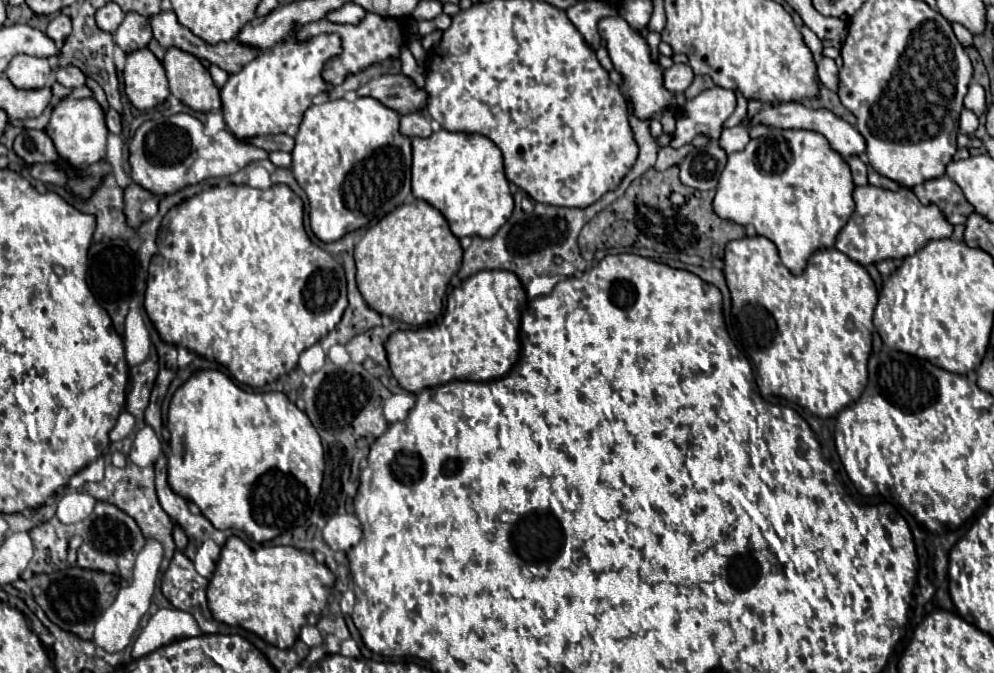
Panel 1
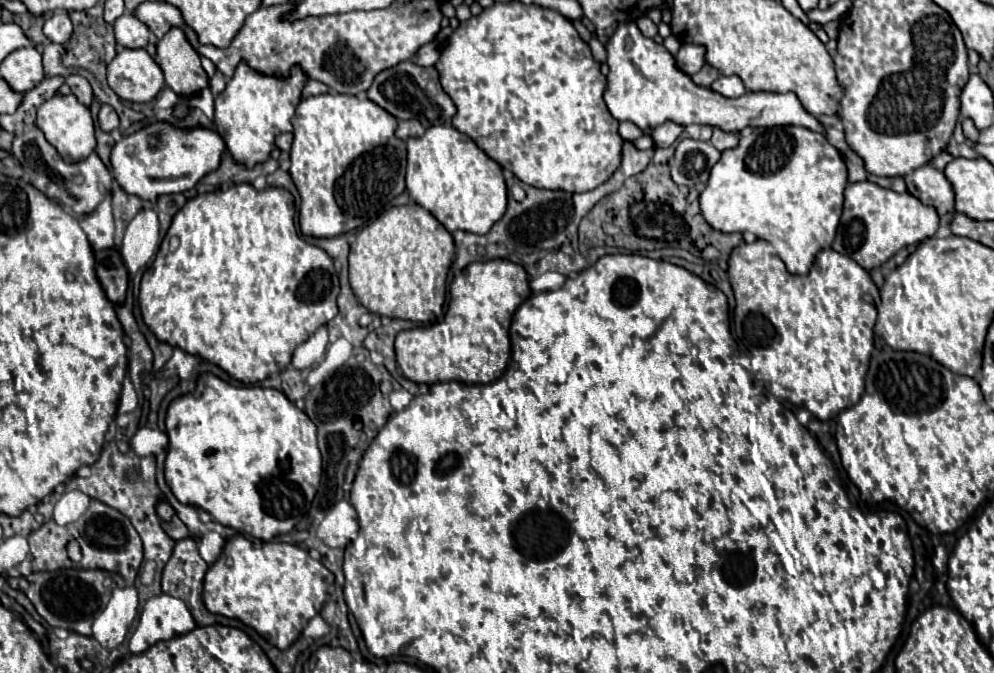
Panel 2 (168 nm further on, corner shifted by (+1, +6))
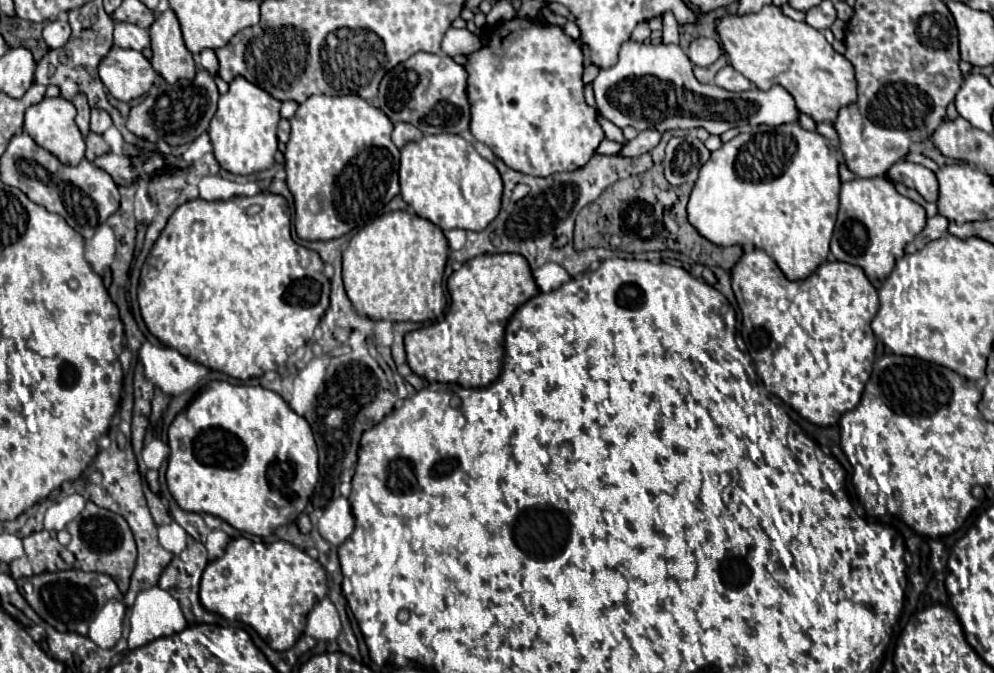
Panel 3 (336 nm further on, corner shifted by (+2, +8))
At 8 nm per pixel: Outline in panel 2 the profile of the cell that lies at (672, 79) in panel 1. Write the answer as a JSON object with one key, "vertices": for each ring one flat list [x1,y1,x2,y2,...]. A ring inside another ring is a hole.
{"vertices":[[682,44,682,48,676,54,676,66,692,76,696,74,704,64,704,48,702,46,692,46,692,44]]}

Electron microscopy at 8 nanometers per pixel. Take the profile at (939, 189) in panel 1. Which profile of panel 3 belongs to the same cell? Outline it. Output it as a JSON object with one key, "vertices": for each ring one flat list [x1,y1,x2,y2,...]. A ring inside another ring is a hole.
{"vertices":[[899,160,887,170,887,178,891,182,899,182,905,184,907,188,917,190,927,202,937,202,937,194,939,194,937,178,929,168,921,164]]}

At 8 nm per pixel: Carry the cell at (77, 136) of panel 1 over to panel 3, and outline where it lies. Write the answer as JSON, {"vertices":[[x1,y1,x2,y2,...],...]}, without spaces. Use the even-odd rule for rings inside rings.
{"vertices":[[43,98,39,104,27,108,23,132,29,134,41,148,57,156,59,162,77,166,79,160,85,156,85,140,75,124,75,106,63,98]]}

